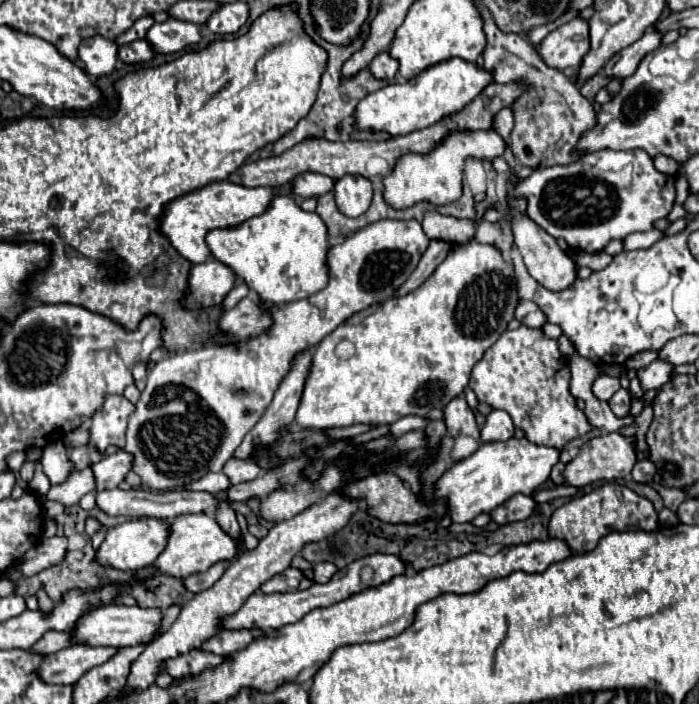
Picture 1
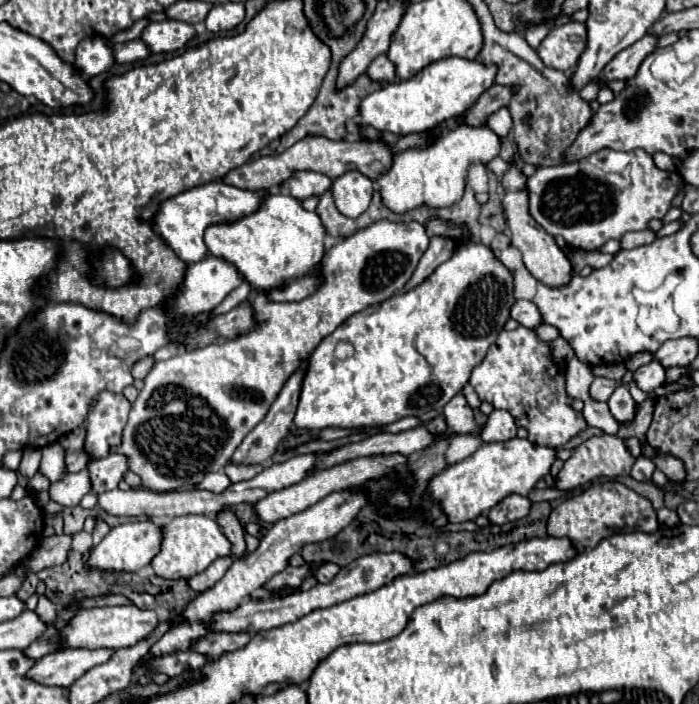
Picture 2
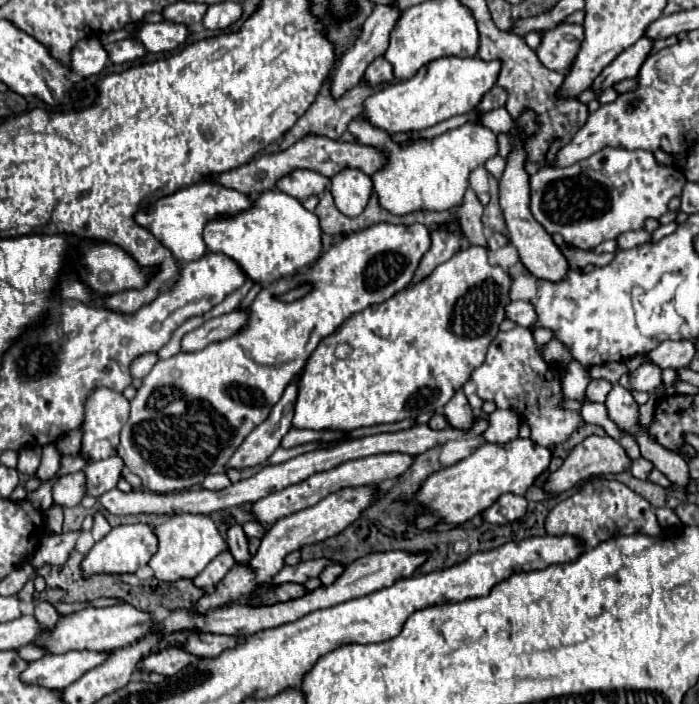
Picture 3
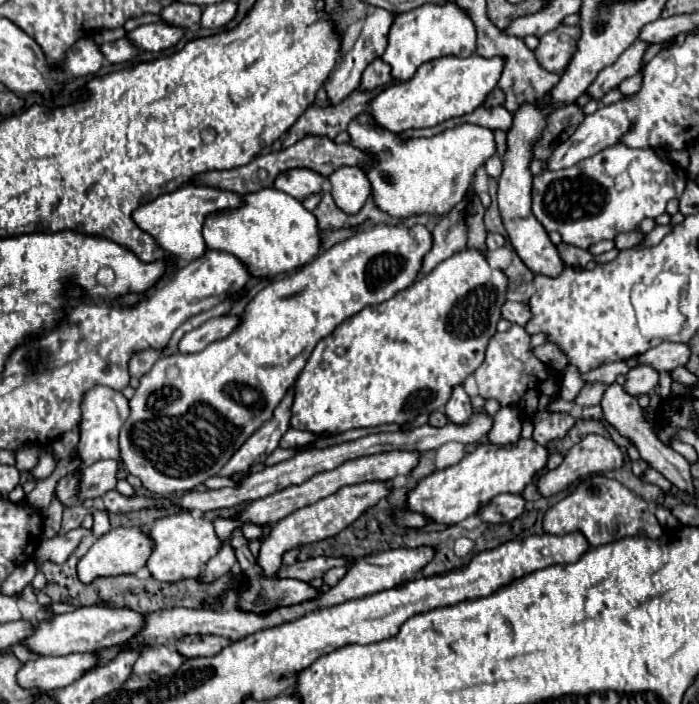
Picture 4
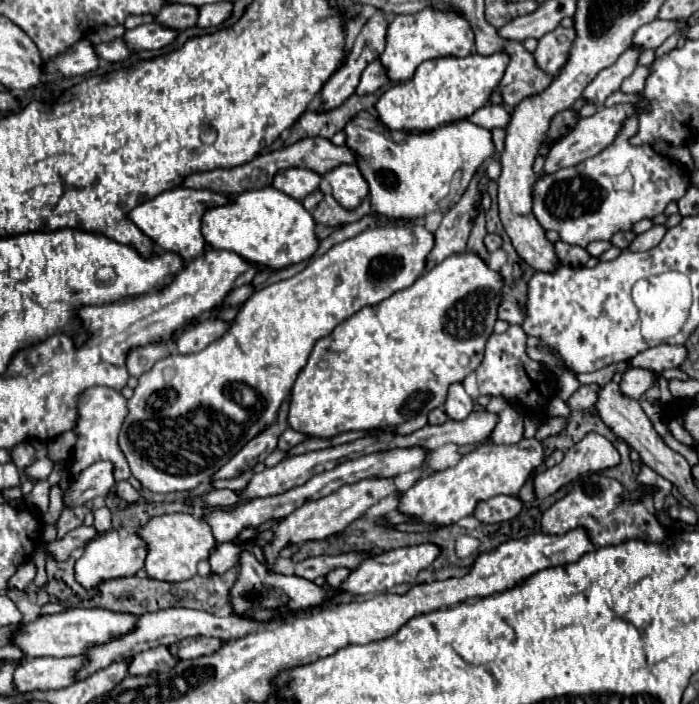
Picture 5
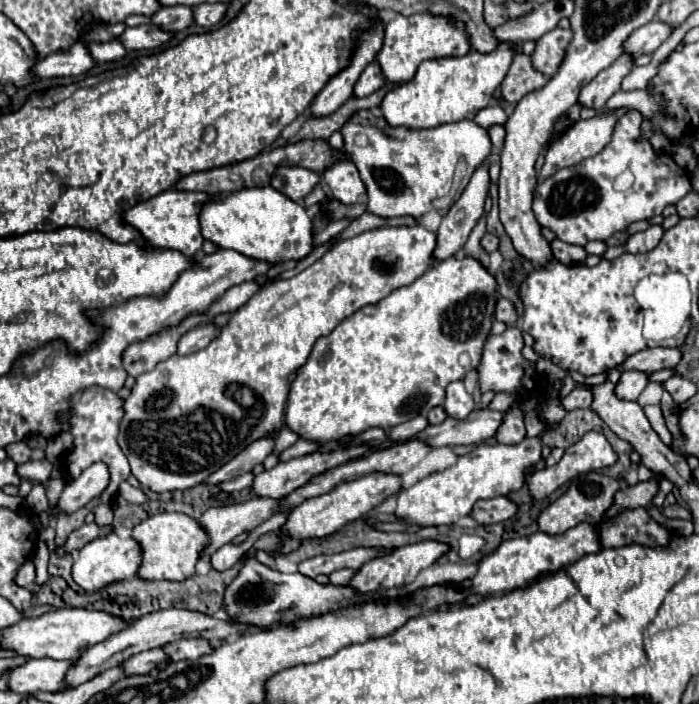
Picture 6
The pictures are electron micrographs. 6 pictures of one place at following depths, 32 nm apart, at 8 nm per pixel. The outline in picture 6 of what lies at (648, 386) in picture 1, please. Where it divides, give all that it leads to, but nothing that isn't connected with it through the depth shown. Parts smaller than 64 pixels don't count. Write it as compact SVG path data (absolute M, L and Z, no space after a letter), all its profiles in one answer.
M626 370L620 376L620 382L616 384L616 394L624 400L636 400L642 390L648 386L648 372L640 372L640 370Z

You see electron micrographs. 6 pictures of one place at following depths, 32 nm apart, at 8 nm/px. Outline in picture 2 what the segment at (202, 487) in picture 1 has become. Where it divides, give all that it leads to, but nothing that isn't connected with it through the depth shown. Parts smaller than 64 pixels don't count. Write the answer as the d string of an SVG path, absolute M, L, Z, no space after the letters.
M222 472L206 474L206 476L204 476L204 480L202 480L200 484L196 484L196 488L198 488L198 490L210 490L210 492L214 492L214 494L224 492L228 486L230 486L230 480L228 480L228 476L226 476L226 474L222 474Z

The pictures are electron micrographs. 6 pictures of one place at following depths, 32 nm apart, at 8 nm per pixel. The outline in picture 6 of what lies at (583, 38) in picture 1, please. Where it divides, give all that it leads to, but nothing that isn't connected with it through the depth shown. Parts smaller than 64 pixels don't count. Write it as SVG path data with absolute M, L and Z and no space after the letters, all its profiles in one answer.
M554 28L536 40L536 50L532 52L532 64L538 72L552 78L564 62L566 48L572 40L572 30Z

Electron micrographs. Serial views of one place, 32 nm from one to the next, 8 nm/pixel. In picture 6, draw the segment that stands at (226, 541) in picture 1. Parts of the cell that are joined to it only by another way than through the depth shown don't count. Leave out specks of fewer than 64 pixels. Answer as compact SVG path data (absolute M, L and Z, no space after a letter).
M156 514L138 524L132 536L144 546L144 560L138 570L140 578L146 580L186 580L196 574L196 562L210 544L206 528L188 514Z

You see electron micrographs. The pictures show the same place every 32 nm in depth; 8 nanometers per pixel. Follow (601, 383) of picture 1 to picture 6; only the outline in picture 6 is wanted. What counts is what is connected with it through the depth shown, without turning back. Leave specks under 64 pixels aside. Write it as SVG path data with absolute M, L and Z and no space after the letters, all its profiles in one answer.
M580 386L580 388L576 388L576 390L572 390L564 400L562 400L562 404L564 404L564 408L566 410L576 410L576 408L590 408L590 404L592 404L592 390L590 388L584 388L584 386Z

